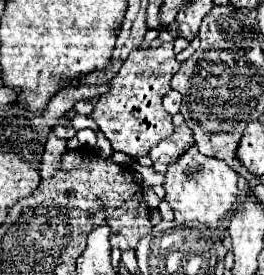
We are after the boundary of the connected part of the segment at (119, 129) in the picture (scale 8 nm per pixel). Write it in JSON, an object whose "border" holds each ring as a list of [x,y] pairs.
{"border":[[[163,43],[157,49],[137,49],[129,61],[123,63],[119,73],[111,79],[111,91],[103,93],[91,113],[91,119],[109,139],[113,151],[123,151],[133,159],[143,157],[161,139],[173,133],[171,115],[165,113],[161,99],[171,89],[169,81],[179,71],[179,61],[173,53],[173,43]]]}

